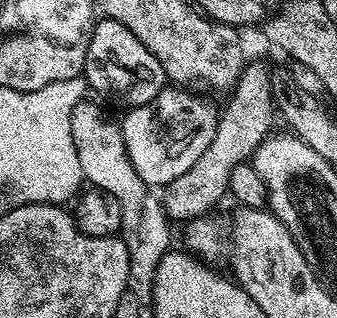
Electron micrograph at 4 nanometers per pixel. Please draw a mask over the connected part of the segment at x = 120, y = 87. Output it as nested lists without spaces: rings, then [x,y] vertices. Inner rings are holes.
[[[103,17],[95,22],[82,76],[92,90],[100,93],[100,98],[108,97],[127,109],[148,105],[168,84],[161,63],[157,63],[149,47],[145,47],[145,43],[141,43],[141,39],[137,39],[137,35],[133,35],[125,23],[117,23],[111,17]]]

